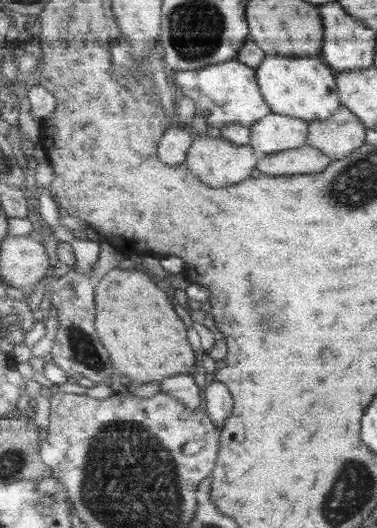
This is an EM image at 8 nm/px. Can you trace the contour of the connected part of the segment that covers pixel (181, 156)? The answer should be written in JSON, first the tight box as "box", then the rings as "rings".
{"box":[158,123,196,166],"rings":[[[177,123],[167,130],[158,153],[166,164],[180,166],[187,162],[189,150],[196,137],[190,126]]]}

